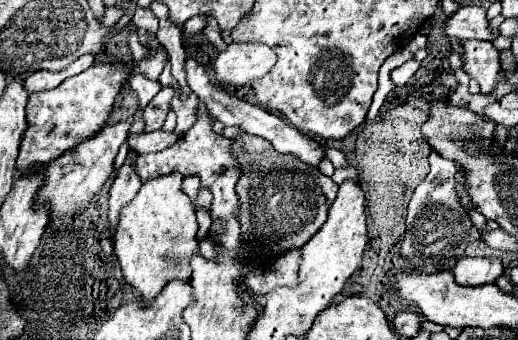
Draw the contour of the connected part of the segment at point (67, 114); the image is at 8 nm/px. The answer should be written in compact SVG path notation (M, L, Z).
M162 45L158 49L152 49L152 47L146 47L146 49L148 49L148 57L144 57L140 63L92 65L90 69L62 81L56 89L32 93L26 103L28 129L22 137L16 169L24 171L34 163L48 163L54 157L60 157L66 149L72 149L78 141L98 133L112 111L116 95L122 89L122 83L128 81L130 77L144 75L146 79L156 81L168 63L168 57Z

